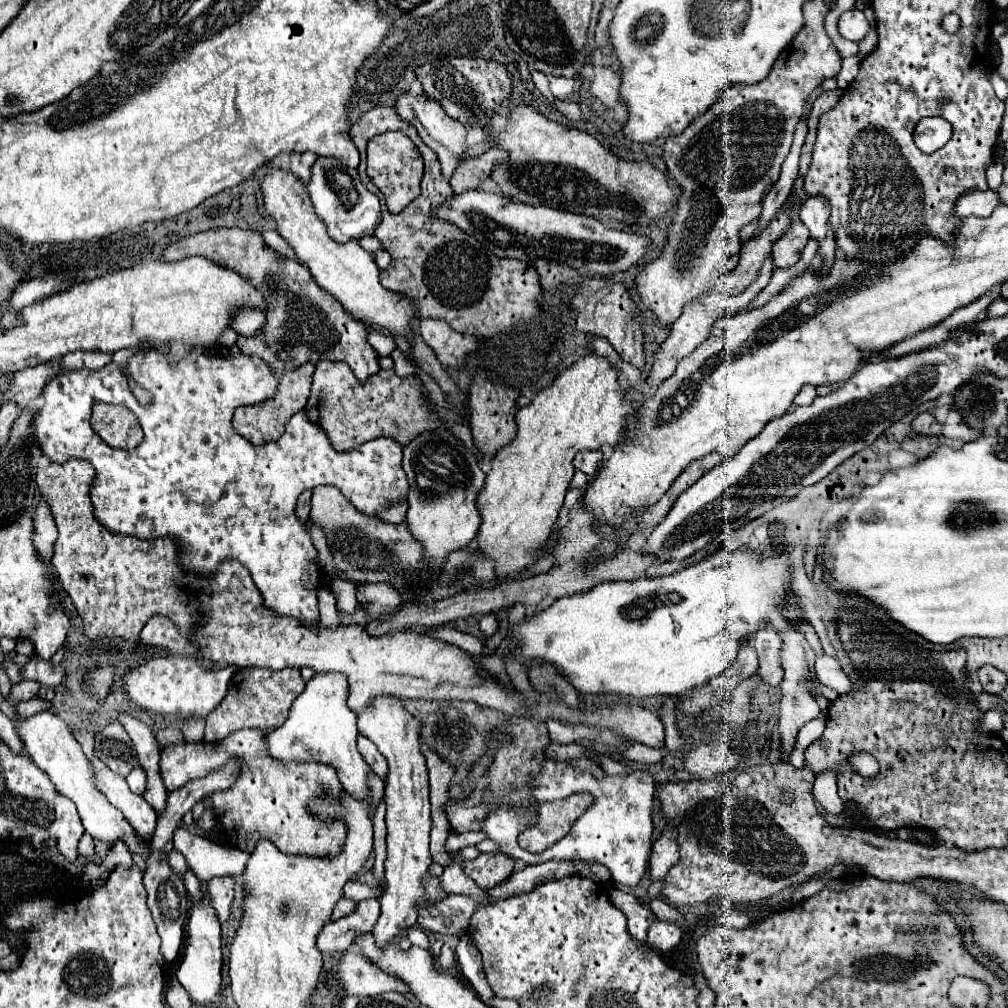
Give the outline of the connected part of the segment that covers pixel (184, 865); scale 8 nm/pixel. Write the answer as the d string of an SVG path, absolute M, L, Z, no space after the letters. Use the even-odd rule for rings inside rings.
M172 850L172 852L168 854L168 864L170 864L170 868L172 868L180 878L184 878L184 874L186 874L186 870L188 870L188 862L186 862L186 858L182 856L182 852Z

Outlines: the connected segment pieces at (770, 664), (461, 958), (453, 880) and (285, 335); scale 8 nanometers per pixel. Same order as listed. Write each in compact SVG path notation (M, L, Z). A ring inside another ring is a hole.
M764 626L762 630L754 632L752 644L760 656L758 674L764 678L768 686L778 686L783 681L783 669L780 661L780 636L772 626Z
M464 934L460 938L460 944L456 946L456 958L458 958L458 964L462 968L462 974L468 978L468 982L479 998L483 1002L487 1002L494 996L494 993L488 984L488 980L486 980L486 976L484 976L482 958L478 954L478 948L474 946L474 942L468 934Z
M448 852L450 864L444 868L444 874L440 876L440 882L448 894L468 894L472 898L482 896L482 888L476 888L476 884L464 874L462 862L464 856L460 852Z
M214 228L182 238L162 252L162 260L166 262L190 256L206 256L222 266L228 266L246 276L258 290L262 290L268 302L266 326L258 338L238 338L238 348L242 350L242 354L262 358L274 372L294 370L306 362L318 364L320 360L340 360L352 368L354 376L362 384L380 370L378 354L368 344L368 328L362 322L356 322L330 294L326 294L312 280L310 272L304 270L304 266L300 266L296 260L284 262L282 258L278 258L278 254L262 242L262 236L258 232L240 228ZM284 346L290 350L288 362L282 362L274 356L276 350Z

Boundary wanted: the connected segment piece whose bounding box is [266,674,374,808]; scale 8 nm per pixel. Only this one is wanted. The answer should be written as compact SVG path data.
M316 674L306 682L306 690L294 700L288 720L266 734L266 748L280 762L324 762L338 772L346 794L374 808L368 776L372 768L356 748L356 714L346 706L348 684L344 674Z

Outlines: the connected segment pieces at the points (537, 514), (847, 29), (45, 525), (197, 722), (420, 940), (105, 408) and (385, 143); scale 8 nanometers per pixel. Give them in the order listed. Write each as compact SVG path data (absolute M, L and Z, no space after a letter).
M598 354L582 356L572 366L564 368L550 386L538 392L528 406L518 410L516 438L502 450L498 450L492 458L492 470L488 472L486 484L478 496L478 508L482 516L482 524L478 530L478 546L488 558L494 558L496 574L500 578L510 576L514 572L522 572L536 562L536 552L550 536L550 530L558 520L558 512L564 502L564 492L568 490L568 484L574 476L572 458L580 450L600 450L606 444L616 446L624 438L624 422L626 418L636 414L636 406L632 400L624 398L624 392L618 384L618 376L620 370L612 366L608 358Z
M852 8L852 10L846 10L842 12L840 20L838 20L838 32L846 38L846 40L852 40L852 42L858 42L866 36L868 32L868 22L864 18L864 14L858 10L858 8Z
M42 500L40 506L34 512L34 546L40 554L40 558L44 558L44 562L50 566L50 558L52 558L52 546L56 540L58 532L56 532L56 524L54 518L48 510L48 504Z
M194 718L192 722L188 720L182 726L182 734L186 738L186 742L204 742L204 720Z
M410 927L407 930L407 936L413 945L428 948L428 936L424 934L424 931L421 928Z
M96 402L92 410L92 428L103 441L116 449L134 449L144 438L140 422L124 406Z
M380 134L368 142L368 160L366 160L370 182L378 186L384 194L386 206L390 212L398 214L406 204L410 204L420 194L420 178L422 178L422 156L406 134Z

